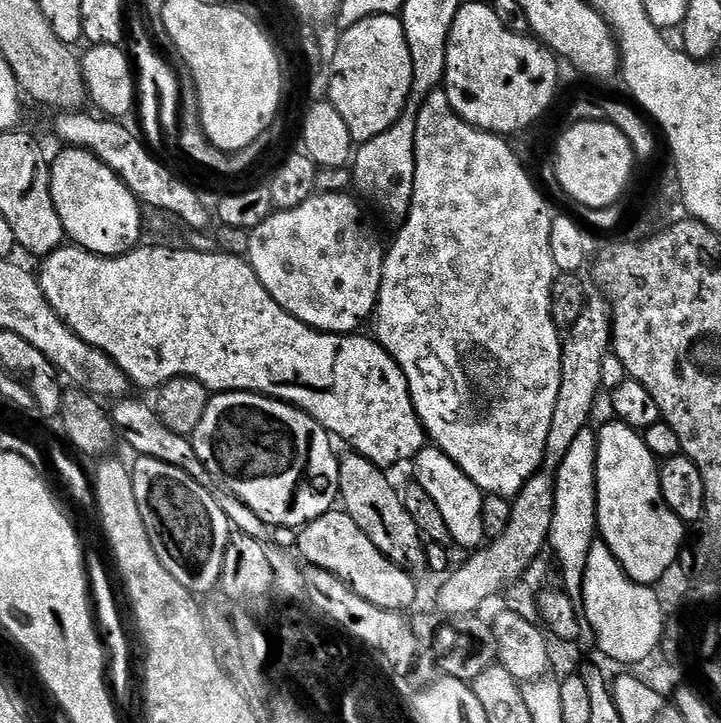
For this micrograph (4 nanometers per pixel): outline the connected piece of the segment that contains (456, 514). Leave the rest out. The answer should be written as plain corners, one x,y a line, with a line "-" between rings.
432,444
425,445
412,458
410,467
413,481
422,486
444,516
455,545
467,550
481,547
486,538
482,518
484,493
477,484
444,451

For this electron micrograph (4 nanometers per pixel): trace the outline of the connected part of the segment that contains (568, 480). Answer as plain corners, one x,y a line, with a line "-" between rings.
586,427
574,438
570,450
560,459
555,470
556,488
547,547
556,555
556,564
564,571
563,591
571,597
581,595
583,570
591,544
597,535
596,526
596,432

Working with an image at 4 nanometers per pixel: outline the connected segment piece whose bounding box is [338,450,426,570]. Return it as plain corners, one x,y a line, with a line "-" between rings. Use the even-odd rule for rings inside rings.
348,450
345,453
345,456
343,453
339,457
338,466
338,500
343,511
348,512
354,522
358,522
358,530
362,530
362,534
366,534
366,538
370,538
370,542
374,542
374,546
378,546
378,550
390,558
390,562
405,570
423,569
426,564
425,541
407,513
398,488
396,490
388,481
389,473
367,460
360,452

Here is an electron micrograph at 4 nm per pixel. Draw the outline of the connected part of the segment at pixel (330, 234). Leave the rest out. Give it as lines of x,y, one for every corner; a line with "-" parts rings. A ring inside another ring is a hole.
313,194
293,209
273,211
248,236
248,265
270,298
318,332
352,334
376,310
386,255
351,195

